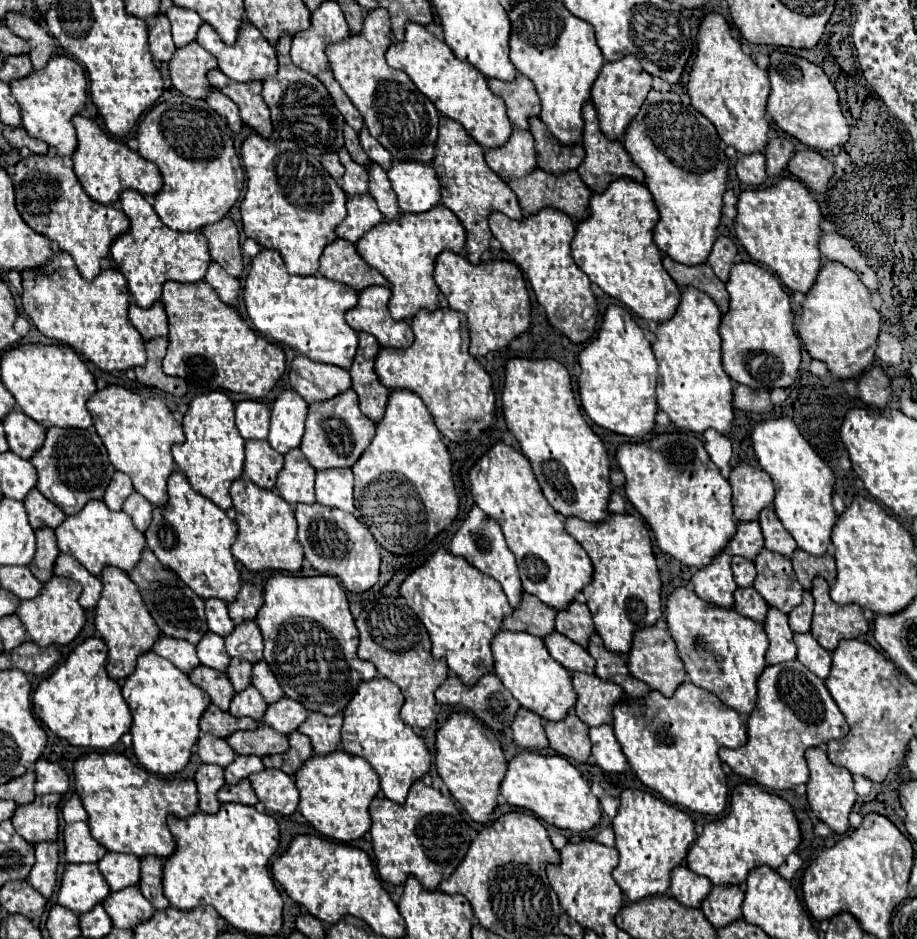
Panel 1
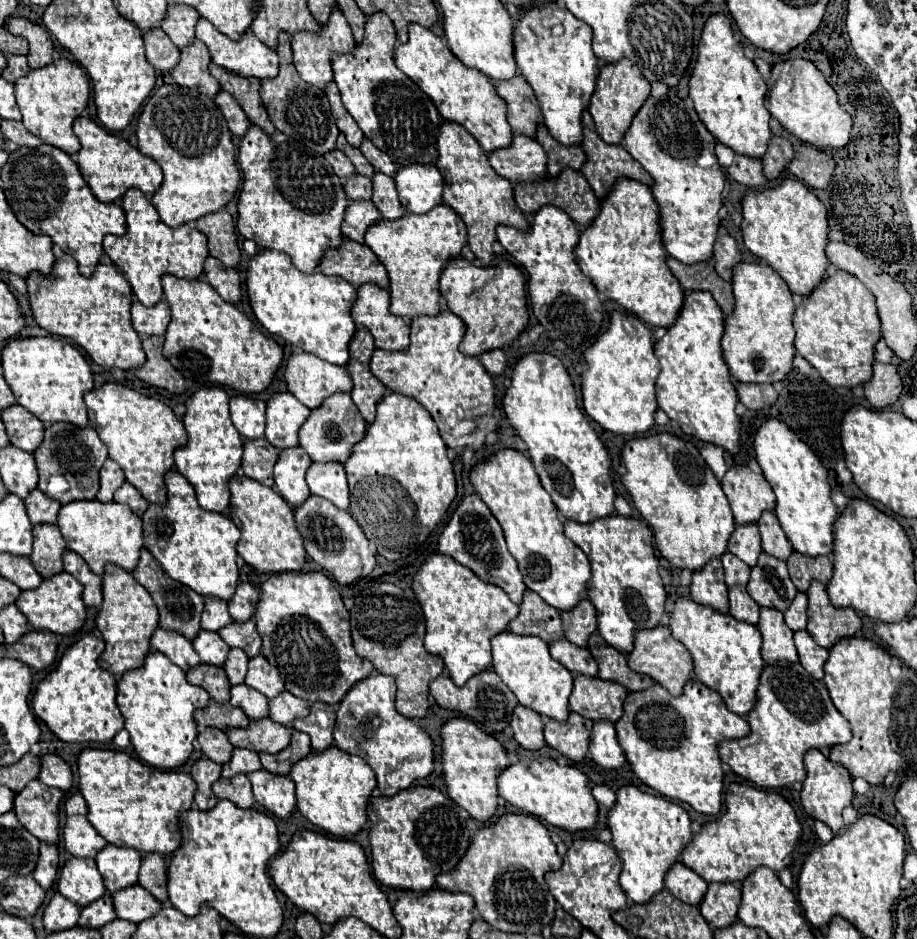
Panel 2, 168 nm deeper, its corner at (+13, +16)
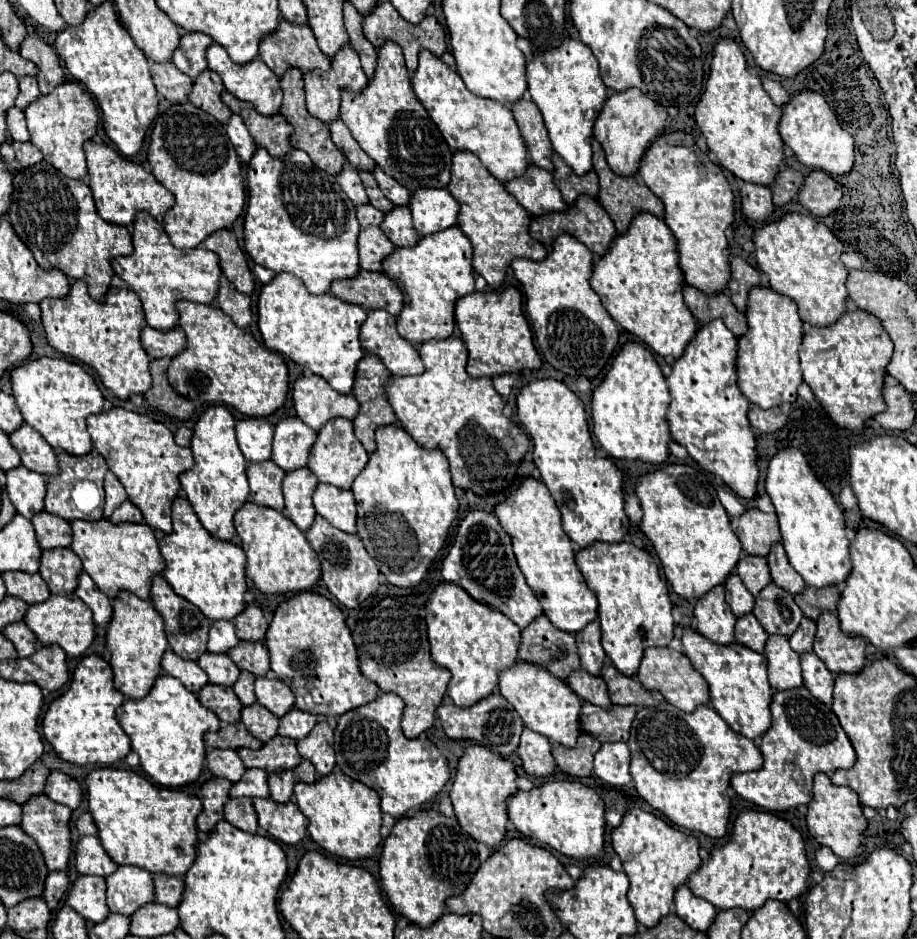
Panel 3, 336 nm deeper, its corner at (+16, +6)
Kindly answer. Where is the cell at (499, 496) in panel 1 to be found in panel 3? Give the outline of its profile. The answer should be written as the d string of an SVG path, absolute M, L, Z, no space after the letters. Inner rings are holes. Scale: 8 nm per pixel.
M522 478L518 490L508 492L506 500L494 506L494 516L512 538L516 562L550 622L566 632L578 632L592 622L598 602L574 562L574 542L562 530L560 512L548 488L536 478Z

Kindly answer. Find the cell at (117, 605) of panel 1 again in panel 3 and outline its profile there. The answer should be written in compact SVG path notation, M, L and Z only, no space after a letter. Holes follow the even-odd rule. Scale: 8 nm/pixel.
M118 592L112 600L114 612L106 630L106 648L110 650L110 666L114 672L114 686L128 698L144 698L154 684L154 678L162 674L160 660L168 650L164 624L152 602L146 602L130 592Z

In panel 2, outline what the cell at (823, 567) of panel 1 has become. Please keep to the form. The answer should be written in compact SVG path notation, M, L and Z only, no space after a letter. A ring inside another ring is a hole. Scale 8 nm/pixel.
M799 552L791 554L791 560L787 560L789 576L799 592L809 590L811 580L819 580L821 584L827 584L833 576L833 558L823 556L817 560L807 560L805 556L799 556Z

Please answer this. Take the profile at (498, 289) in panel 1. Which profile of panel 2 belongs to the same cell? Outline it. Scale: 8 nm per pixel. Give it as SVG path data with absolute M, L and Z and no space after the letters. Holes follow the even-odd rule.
M465 258L449 262L441 276L441 296L447 308L467 326L467 336L461 342L461 350L467 356L481 356L483 352L511 346L529 324L525 274L507 260L489 268L477 268Z

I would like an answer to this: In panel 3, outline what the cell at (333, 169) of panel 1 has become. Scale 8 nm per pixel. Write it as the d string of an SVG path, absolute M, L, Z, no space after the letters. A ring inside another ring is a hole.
M344 166L340 170L340 174L336 174L336 180L340 184L340 188L346 192L346 196L354 202L354 204L364 204L368 202L368 196L364 192L364 186L358 178L358 172L352 170L352 166Z

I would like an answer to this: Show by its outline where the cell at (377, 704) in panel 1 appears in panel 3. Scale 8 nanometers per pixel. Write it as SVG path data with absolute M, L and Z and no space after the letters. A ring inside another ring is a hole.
M380 692L376 700L368 702L368 706L360 706L360 710L342 714L334 730L336 766L346 776L378 790L382 812L388 812L394 818L400 818L408 810L430 800L450 778L446 758L428 738L406 738L402 734L402 710L404 702L396 694Z

